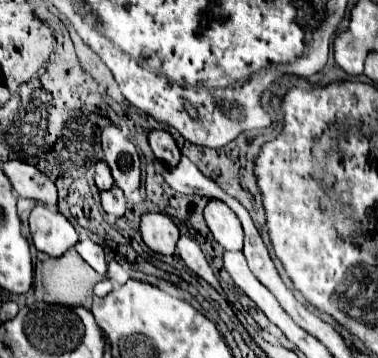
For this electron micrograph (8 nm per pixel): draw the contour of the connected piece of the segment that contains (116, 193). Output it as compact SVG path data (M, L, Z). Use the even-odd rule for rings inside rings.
M113 185L113 189L101 191L101 205L109 215L115 215L117 218L124 215L127 210L125 195L117 185Z

